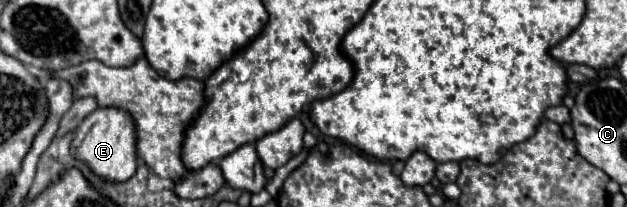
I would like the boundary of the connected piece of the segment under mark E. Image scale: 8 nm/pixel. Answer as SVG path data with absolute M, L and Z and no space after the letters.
M96 108L92 114L84 118L72 138L72 156L82 160L98 178L124 182L134 176L136 172L136 136L134 136L134 122L128 112L120 108Z

